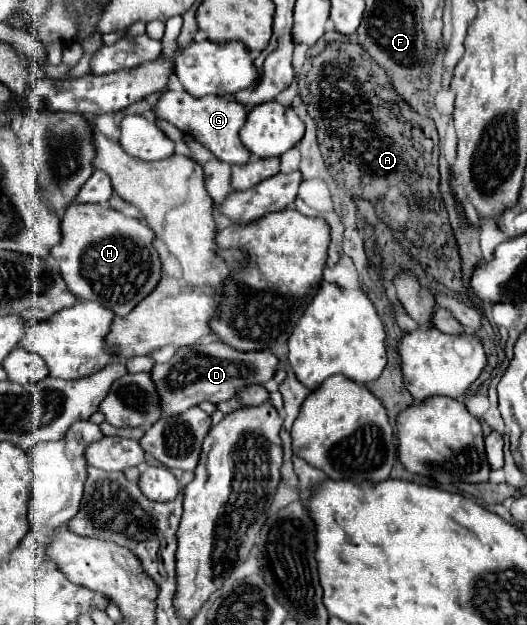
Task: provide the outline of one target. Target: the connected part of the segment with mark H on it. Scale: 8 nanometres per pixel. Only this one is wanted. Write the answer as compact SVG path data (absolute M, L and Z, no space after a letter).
M71 204L61 218L61 244L51 248L65 284L79 300L97 302L113 314L129 314L161 280L161 262L153 250L153 230L103 204Z

